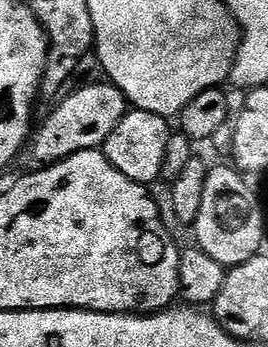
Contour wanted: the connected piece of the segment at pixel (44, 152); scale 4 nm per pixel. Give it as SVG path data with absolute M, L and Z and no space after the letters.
M99 81L92 82L89 86L84 86L81 90L66 95L64 99L61 97L55 103L57 106L45 116L44 123L40 127L39 125L35 127L30 138L30 148L32 146L32 158L36 164L61 162L62 159L83 150L103 147L110 132L118 128L122 116L130 109L130 103L122 91L111 82Z

